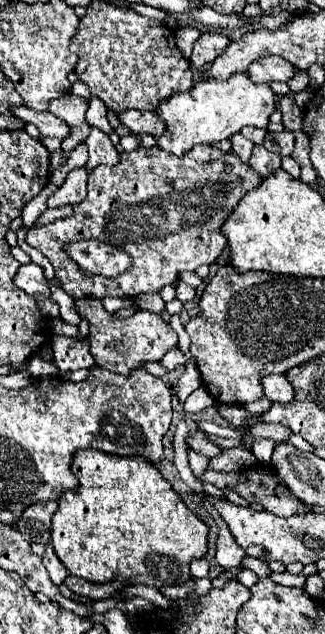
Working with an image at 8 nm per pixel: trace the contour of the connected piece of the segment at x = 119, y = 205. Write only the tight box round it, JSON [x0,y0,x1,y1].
[27,146,261,300]

